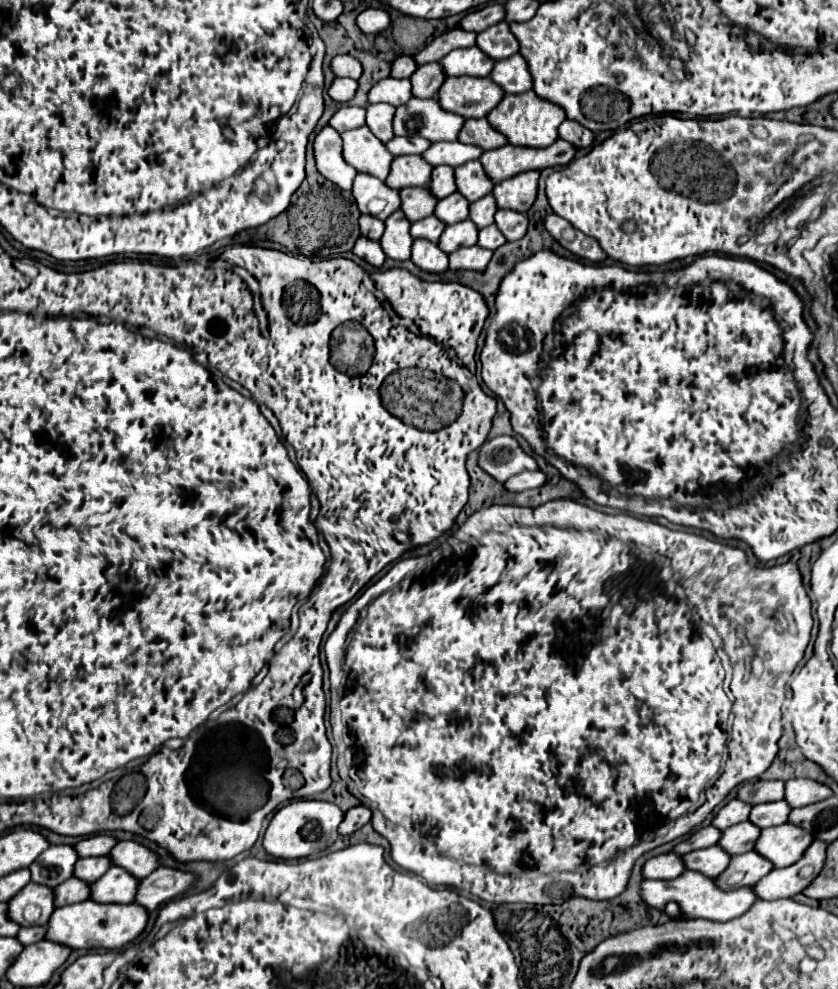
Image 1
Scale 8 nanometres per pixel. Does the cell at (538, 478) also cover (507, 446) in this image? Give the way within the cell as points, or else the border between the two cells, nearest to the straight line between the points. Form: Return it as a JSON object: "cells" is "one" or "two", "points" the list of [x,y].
{"cells":"two","points":[[503,484],[509,478],[515,476],[515,474],[520,474],[524,471],[535,471],[538,469]]}

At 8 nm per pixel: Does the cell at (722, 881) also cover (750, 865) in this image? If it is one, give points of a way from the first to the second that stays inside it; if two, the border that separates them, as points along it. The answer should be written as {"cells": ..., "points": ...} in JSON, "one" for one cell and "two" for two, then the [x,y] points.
{"cells":"one","points":[[730,871]]}

